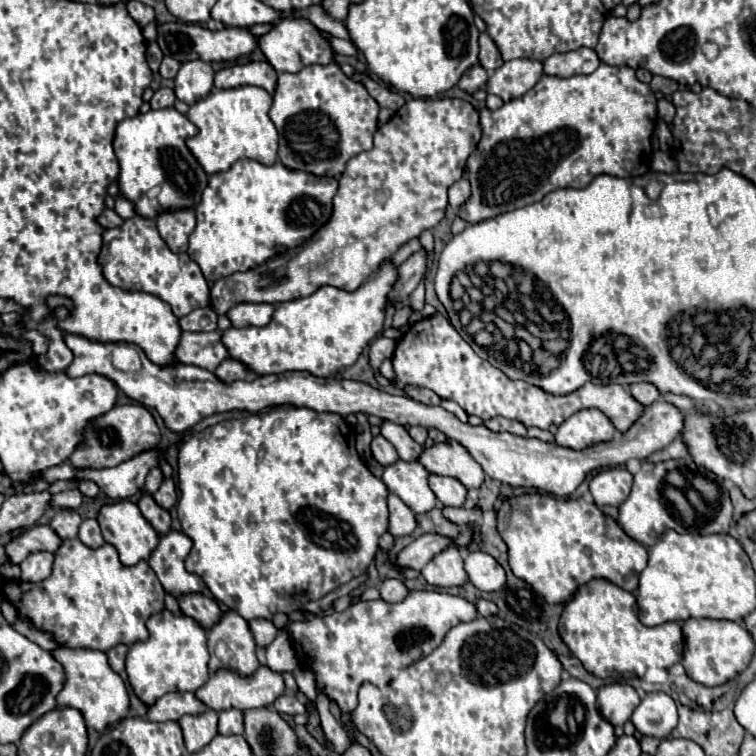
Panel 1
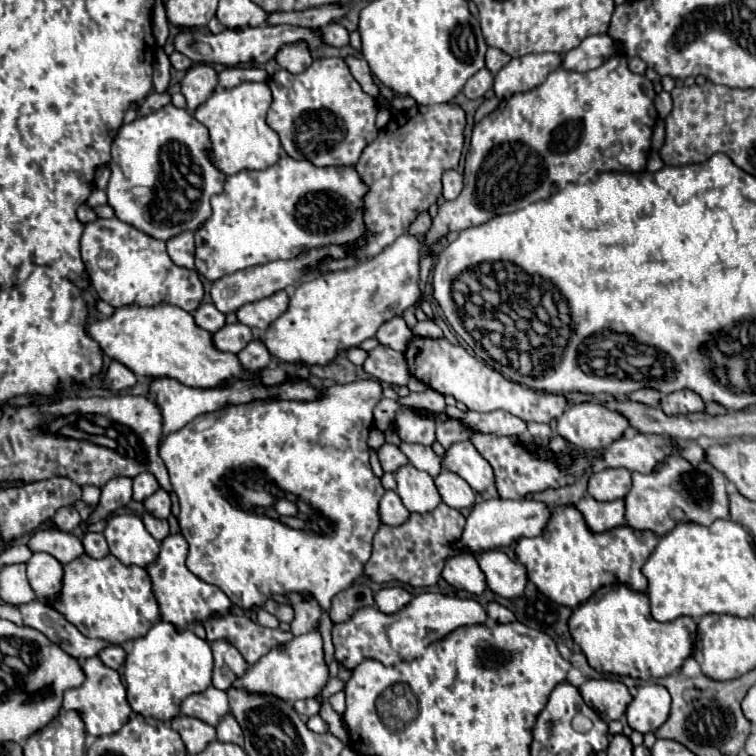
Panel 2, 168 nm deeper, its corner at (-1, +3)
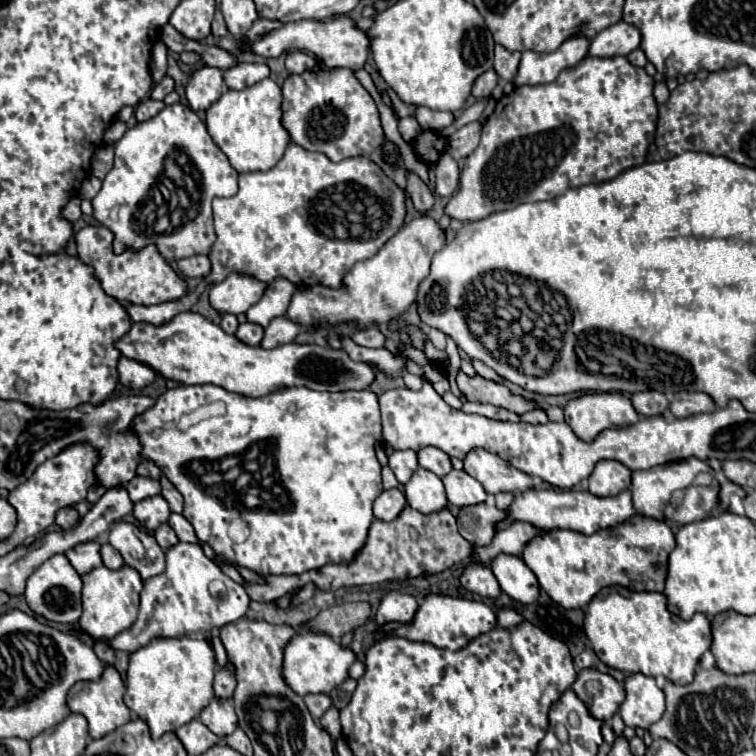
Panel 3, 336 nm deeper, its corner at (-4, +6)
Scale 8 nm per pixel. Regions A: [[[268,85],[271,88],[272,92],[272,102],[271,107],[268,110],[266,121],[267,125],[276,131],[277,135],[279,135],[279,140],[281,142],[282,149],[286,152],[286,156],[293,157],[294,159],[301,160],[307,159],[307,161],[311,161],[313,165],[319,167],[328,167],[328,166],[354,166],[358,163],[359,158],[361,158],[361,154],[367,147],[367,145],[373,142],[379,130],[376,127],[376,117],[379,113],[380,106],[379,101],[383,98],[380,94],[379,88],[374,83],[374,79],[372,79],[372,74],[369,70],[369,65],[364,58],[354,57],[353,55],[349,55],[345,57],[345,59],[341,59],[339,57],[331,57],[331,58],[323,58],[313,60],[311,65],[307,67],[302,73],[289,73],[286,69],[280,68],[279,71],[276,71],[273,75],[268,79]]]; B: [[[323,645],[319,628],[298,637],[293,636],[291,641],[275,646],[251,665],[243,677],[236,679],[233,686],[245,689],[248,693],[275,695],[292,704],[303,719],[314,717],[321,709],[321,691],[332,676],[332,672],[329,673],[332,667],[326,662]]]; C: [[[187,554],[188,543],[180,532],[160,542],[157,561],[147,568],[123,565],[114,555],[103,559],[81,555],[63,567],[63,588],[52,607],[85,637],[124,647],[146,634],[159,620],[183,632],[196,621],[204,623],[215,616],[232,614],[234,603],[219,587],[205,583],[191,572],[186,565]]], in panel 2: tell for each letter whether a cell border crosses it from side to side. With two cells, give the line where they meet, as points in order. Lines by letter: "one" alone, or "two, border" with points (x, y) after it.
A: two, border (344, 59), (351, 75), (358, 84), (378, 101)
B: two, border (320, 698), (309, 697), (299, 699), (293, 705)
C: two, border (146, 568), (154, 594), (160, 619)

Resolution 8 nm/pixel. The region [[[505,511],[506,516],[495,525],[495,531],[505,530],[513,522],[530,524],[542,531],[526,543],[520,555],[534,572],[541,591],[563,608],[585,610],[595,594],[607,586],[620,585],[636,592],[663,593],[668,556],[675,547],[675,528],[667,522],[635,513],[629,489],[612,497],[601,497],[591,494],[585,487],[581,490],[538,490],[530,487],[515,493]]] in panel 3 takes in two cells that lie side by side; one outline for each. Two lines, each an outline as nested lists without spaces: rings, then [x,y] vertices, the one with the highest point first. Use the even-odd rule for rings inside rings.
[[[530,487],[524,492],[515,493],[512,503],[507,506],[505,511],[506,516],[495,525],[495,531],[505,530],[513,522],[523,522],[538,528],[542,532],[562,528],[592,535],[595,532],[618,526],[633,518],[635,514],[629,489],[612,497],[601,497],[591,494],[585,487],[581,490],[575,488],[538,490]]]
[[[635,513],[633,518],[626,522],[592,535],[562,528],[543,531],[526,543],[520,555],[526,566],[534,572],[541,591],[563,608],[585,610],[595,594],[607,586],[620,585],[636,592],[663,593],[668,556],[674,547],[675,528],[672,524]]]

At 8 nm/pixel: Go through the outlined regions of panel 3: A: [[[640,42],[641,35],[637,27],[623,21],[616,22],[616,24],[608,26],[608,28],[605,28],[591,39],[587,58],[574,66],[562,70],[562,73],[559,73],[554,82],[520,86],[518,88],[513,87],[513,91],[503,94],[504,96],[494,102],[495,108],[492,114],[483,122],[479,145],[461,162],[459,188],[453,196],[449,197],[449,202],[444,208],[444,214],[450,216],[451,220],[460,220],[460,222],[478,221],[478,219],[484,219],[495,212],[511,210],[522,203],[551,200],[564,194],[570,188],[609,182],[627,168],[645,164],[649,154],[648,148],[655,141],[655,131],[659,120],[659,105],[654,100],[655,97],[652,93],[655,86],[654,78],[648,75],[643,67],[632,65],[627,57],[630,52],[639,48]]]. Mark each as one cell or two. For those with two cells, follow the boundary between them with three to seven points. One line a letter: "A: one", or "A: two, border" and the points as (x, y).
A: two, border (587, 57), (615, 57), (617, 55), (626, 57)

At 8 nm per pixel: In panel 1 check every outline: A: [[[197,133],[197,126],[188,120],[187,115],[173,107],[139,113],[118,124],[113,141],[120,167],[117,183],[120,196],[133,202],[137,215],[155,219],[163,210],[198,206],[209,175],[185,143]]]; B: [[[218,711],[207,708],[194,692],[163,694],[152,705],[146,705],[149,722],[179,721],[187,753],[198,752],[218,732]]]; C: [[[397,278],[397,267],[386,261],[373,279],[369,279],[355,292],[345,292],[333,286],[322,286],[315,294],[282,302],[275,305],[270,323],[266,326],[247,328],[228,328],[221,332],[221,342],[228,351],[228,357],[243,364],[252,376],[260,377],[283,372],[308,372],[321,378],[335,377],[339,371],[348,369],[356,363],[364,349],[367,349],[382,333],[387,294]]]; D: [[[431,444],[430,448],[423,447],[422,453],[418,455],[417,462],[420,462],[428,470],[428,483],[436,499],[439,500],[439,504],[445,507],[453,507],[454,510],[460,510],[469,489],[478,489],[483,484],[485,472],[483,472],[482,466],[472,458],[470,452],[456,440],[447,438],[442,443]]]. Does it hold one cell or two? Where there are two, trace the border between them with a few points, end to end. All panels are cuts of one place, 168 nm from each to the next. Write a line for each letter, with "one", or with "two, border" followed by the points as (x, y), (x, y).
A: one
B: two, border (207, 708), (195, 714), (184, 714), (178, 720)
C: one
D: two, border (429, 473), (455, 477), (468, 489)

